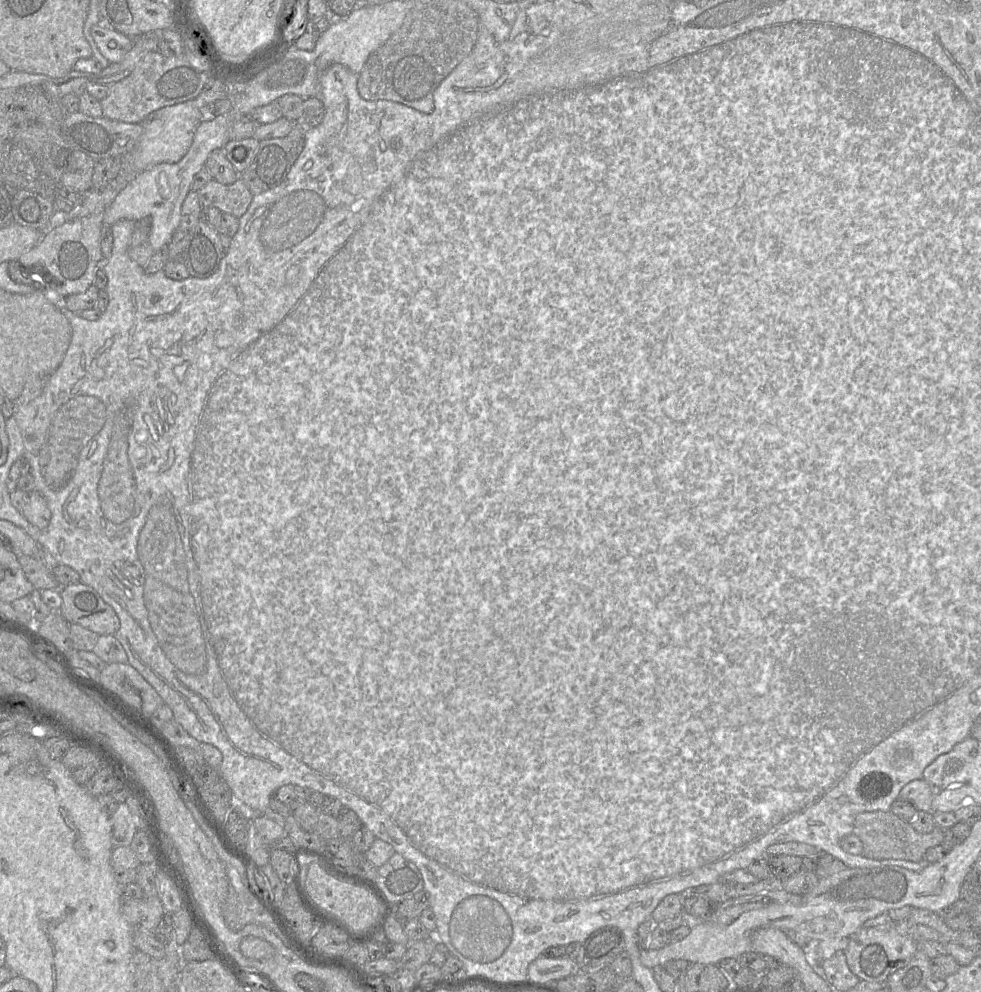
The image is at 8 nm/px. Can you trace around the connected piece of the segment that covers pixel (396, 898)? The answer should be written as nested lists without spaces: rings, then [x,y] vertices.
[[[396,852],[378,867],[374,883],[394,906],[424,890],[422,876],[416,865]]]

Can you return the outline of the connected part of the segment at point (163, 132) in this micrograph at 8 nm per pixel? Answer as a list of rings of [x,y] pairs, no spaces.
[[[196,100],[166,106],[150,113],[142,122],[142,134],[134,148],[120,157],[124,173],[140,172],[159,163],[178,162],[192,144],[195,130],[201,122],[201,110]]]

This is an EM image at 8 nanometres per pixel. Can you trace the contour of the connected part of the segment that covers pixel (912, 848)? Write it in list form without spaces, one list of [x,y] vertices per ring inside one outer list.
[[[891,811],[862,812],[856,815],[853,833],[863,843],[862,855],[870,859],[900,859],[918,862],[924,859],[929,848],[943,842],[944,829],[936,826],[929,833],[919,833]]]

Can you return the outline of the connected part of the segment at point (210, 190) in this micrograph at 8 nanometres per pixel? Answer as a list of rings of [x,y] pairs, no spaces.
[[[241,177],[230,185],[221,184],[212,178],[197,192],[202,208],[215,207],[237,218],[247,211],[253,199],[253,194]]]

